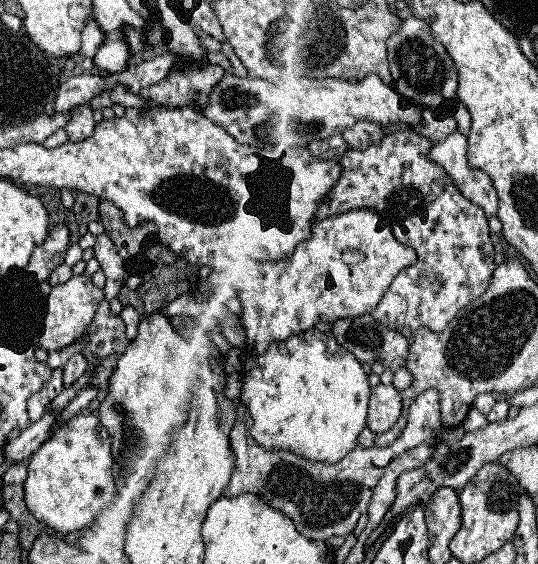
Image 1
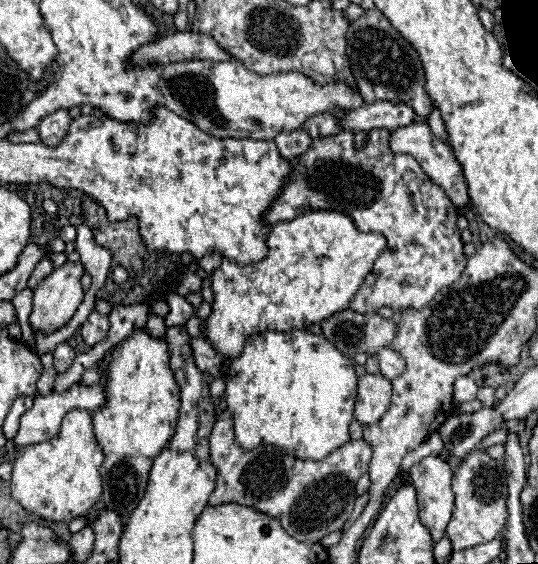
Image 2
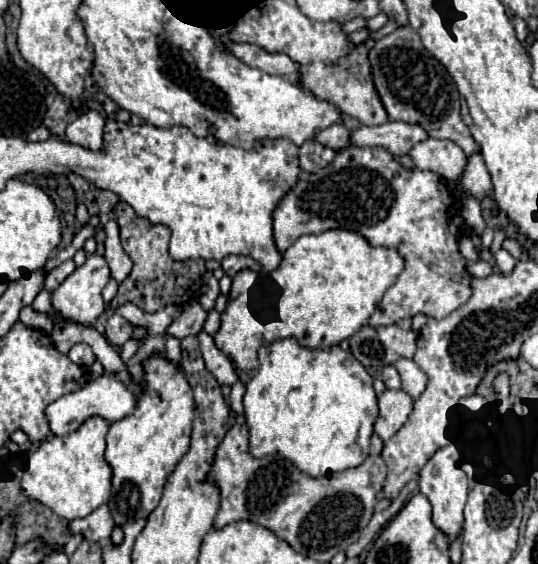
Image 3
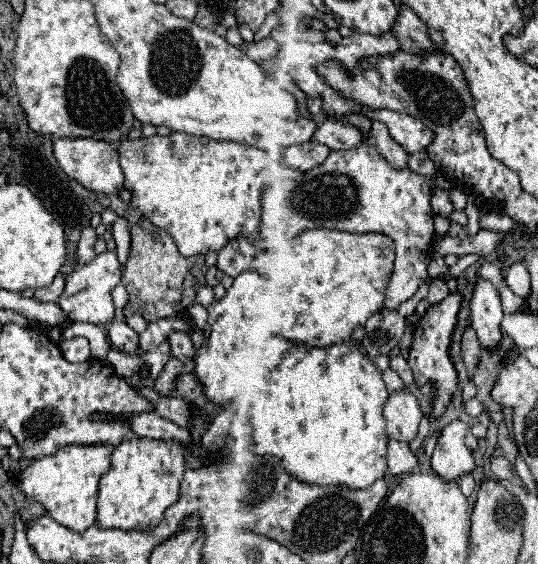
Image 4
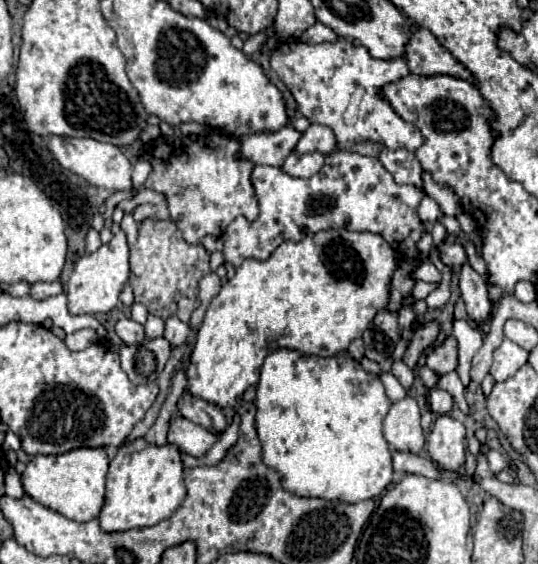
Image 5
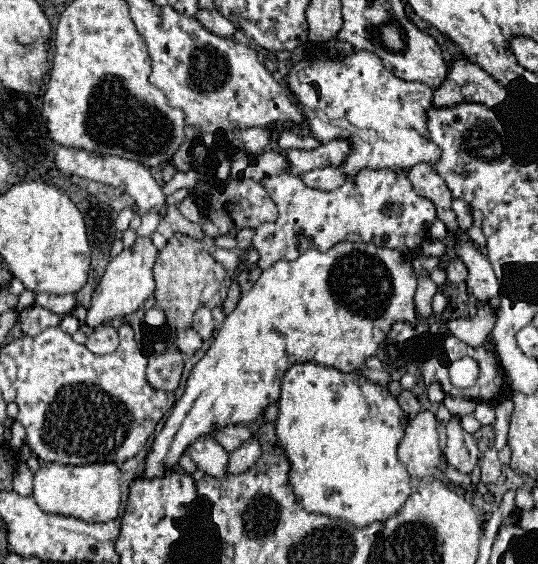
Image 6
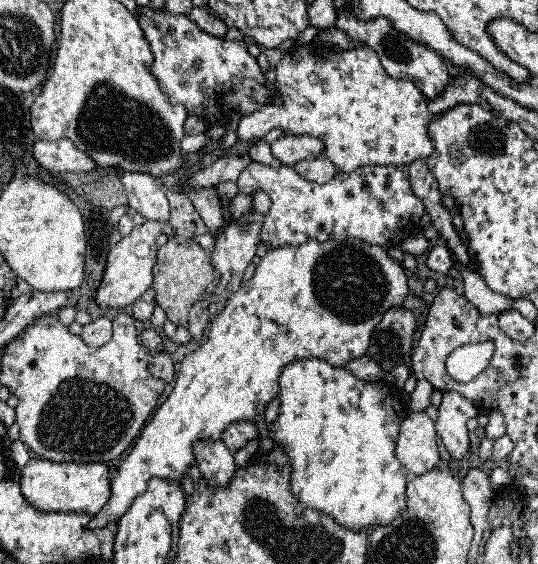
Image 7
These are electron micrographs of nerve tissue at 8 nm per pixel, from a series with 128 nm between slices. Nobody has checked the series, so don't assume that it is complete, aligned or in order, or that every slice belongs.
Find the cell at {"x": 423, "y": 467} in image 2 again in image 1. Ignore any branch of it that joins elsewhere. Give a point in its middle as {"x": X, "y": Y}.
{"x": 443, "y": 514}

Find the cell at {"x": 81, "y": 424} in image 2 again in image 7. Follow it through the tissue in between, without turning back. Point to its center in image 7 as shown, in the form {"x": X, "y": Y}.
{"x": 49, "y": 487}

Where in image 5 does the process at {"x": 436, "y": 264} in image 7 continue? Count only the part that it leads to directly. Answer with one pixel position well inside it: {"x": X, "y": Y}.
{"x": 454, "y": 254}

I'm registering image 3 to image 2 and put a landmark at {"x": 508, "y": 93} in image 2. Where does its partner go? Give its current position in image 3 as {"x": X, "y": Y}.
{"x": 537, "y": 116}

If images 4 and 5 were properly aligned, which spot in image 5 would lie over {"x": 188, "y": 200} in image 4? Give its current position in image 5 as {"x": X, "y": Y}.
{"x": 189, "y": 193}

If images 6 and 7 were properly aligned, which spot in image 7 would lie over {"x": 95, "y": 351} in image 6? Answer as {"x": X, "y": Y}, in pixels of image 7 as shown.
{"x": 89, "y": 346}

